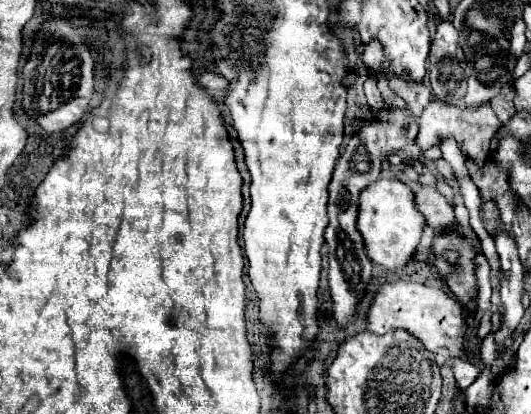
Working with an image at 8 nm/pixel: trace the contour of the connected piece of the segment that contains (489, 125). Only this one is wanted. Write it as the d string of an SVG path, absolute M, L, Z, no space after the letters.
M431 101L427 105L427 109L423 111L423 115L419 117L417 147L421 151L427 151L431 147L441 145L443 139L453 137L469 161L473 161L477 167L485 167L485 161L491 155L491 139L495 137L499 127L501 127L501 121L497 119L497 115L493 113L493 109L489 105L469 109L463 105L449 105L449 103L441 103L441 101Z

